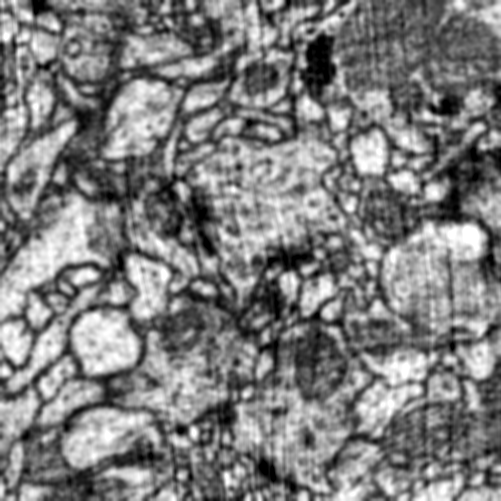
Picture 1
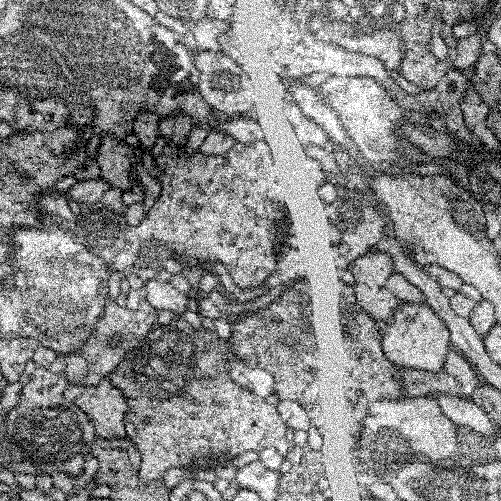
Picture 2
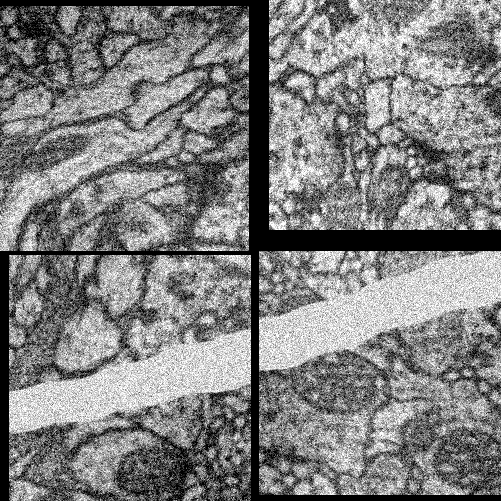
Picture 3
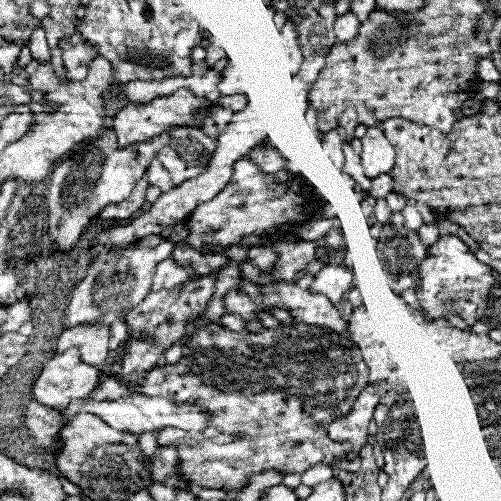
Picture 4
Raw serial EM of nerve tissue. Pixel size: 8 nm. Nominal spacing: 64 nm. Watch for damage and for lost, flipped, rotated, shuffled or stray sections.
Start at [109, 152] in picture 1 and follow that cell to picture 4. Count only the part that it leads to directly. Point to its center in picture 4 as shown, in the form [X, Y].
[135, 123]

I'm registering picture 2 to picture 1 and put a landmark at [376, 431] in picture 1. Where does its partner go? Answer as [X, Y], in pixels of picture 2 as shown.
[96, 427]

